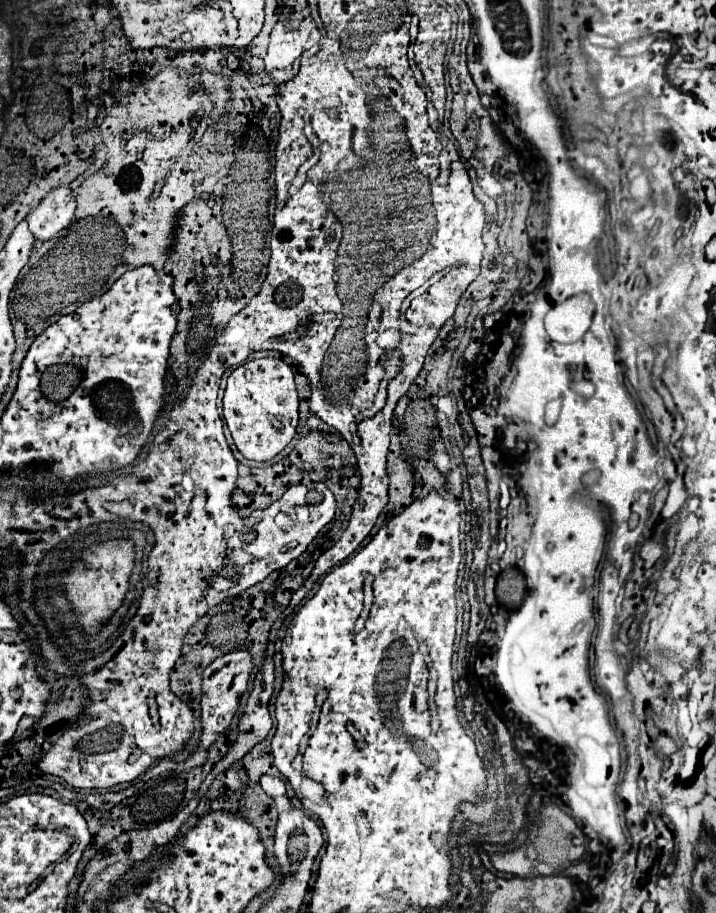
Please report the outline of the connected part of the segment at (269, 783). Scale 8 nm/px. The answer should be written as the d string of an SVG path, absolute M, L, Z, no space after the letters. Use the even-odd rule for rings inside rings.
M264 774L260 778L260 785L262 789L278 789L280 791L280 795L284 795L286 791L286 783L284 783L284 779L280 779L278 776L272 776Z

